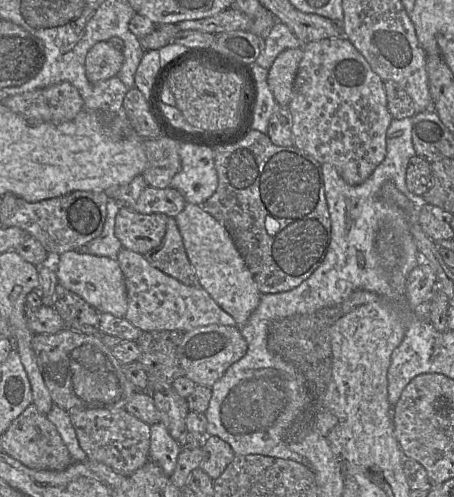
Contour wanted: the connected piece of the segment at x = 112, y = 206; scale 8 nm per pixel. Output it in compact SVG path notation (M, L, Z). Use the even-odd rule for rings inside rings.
M109 198L107 202L106 221L101 234L84 246L76 249L76 251L96 256L117 258L119 251L123 248L120 240L114 233L115 220L120 206L121 204L118 201Z

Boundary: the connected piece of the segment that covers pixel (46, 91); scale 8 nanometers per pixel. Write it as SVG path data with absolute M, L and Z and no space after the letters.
M66 81L8 97L1 103L29 123L60 124L73 120L84 109L79 91Z

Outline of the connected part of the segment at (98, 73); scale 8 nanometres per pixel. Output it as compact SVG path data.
M100 41L86 55L86 77L92 84L108 80L117 76L123 61L123 53L116 50L110 41Z

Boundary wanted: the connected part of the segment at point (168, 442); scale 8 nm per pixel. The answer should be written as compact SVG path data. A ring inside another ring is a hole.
M161 422L150 425L149 461L156 463L169 477L175 470L180 451L178 441L170 436Z

